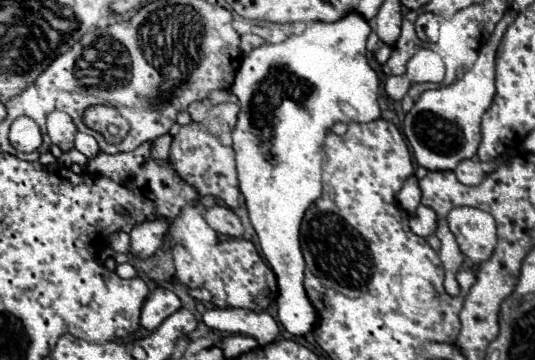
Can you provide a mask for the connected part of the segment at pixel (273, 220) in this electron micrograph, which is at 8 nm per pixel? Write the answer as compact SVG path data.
M344 16L344 20L338 22L310 22L306 26L306 30L302 34L292 34L288 40L280 42L280 44L262 44L260 48L252 50L248 56L244 56L234 84L232 84L232 92L238 96L238 104L240 104L240 114L238 114L238 122L236 128L232 130L232 138L234 138L234 150L236 150L236 166L238 166L238 182L240 182L240 192L244 196L248 214L250 214L250 222L258 234L260 240L260 248L264 258L268 260L270 268L274 270L276 278L278 278L278 290L280 290L280 298L278 302L278 320L282 322L282 326L294 334L294 336L304 336L306 332L312 330L314 322L316 322L316 310L310 304L306 290L302 286L304 280L304 258L302 258L302 250L300 250L300 222L302 216L306 212L306 208L320 198L322 194L322 182L320 182L320 174L322 174L322 152L324 152L324 136L326 132L336 124L336 122L374 122L380 118L380 106L378 106L378 86L380 86L380 78L378 74L370 68L368 60L366 60L366 38L370 34L370 24L366 20L360 20L360 16Z

